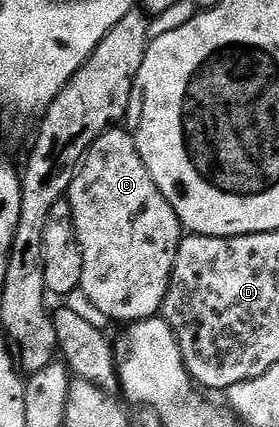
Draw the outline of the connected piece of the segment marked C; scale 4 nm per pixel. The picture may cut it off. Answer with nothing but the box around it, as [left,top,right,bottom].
[69,127,185,326]

